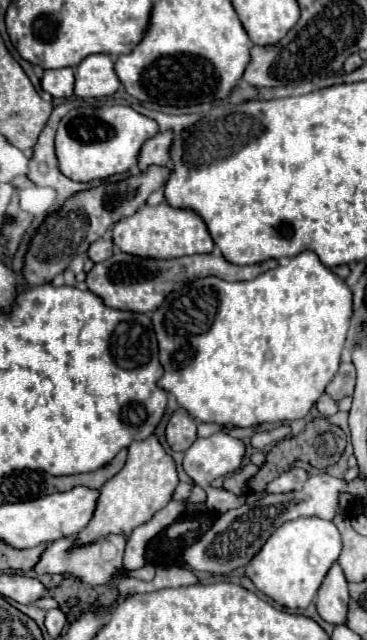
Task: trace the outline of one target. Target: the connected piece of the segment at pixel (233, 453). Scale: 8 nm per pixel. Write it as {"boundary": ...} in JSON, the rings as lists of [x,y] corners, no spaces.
{"boundary":[[[215,433],[207,439],[197,439],[183,457],[183,471],[195,485],[207,489],[213,479],[233,473],[245,457],[245,447],[239,439],[225,433]]]}

